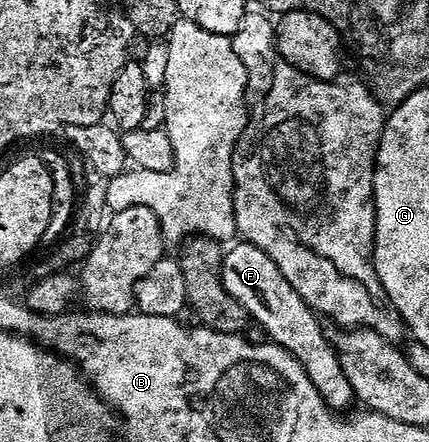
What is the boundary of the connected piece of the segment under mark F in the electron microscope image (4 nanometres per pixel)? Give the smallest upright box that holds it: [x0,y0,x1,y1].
[222,240,355,411]

